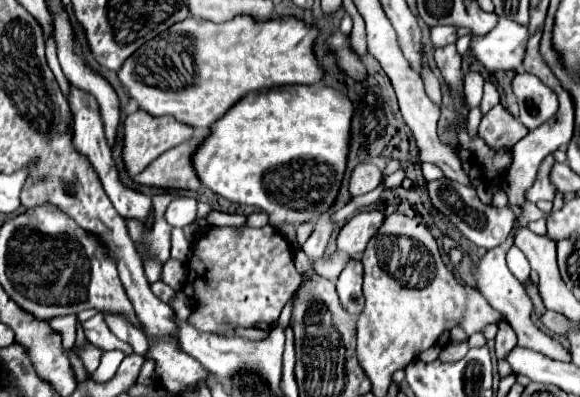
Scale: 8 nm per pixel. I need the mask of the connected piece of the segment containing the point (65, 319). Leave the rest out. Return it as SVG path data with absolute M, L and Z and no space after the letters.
M76 314L59 316L47 320L50 326L61 333L62 345L65 349L72 351L76 340L76 325L79 322Z

